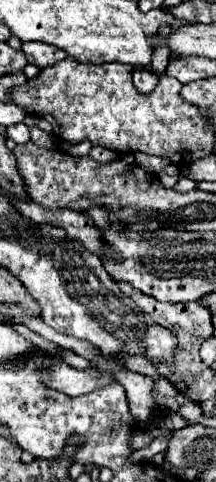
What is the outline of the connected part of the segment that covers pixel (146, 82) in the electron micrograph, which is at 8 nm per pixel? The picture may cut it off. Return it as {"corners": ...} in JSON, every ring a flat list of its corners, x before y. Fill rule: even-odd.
{"corners":[[134,70,134,86,138,88,138,92,148,94,152,92,152,88,158,84,158,76,154,76,152,72,146,70]]}

